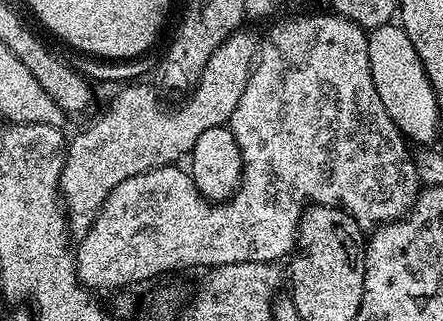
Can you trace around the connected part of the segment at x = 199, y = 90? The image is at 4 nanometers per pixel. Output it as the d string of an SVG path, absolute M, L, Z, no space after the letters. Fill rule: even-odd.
M246 31L229 35L213 51L191 97L180 109L167 110L145 83L127 83L111 101L111 106L65 145L59 180L59 195L67 215L67 231L72 238L84 237L93 227L99 208L109 199L113 187L133 175L141 175L162 165L175 165L190 154L201 131L227 125L237 102L245 92L245 83L257 60L260 42Z

